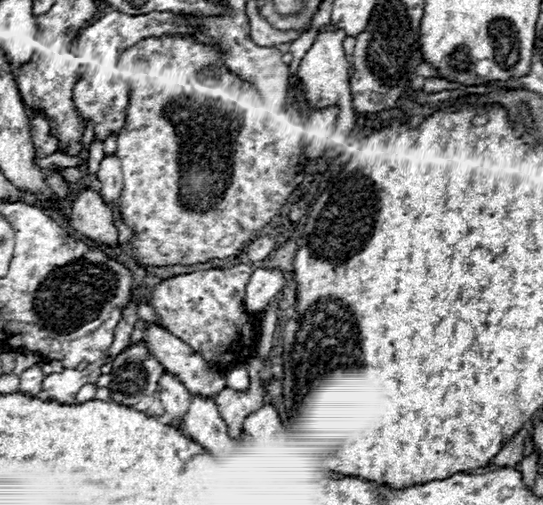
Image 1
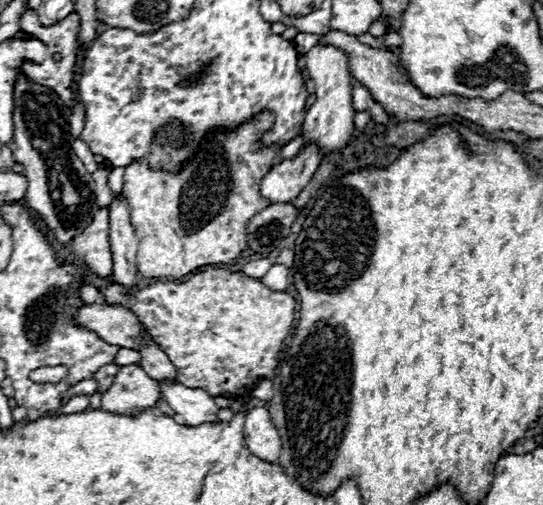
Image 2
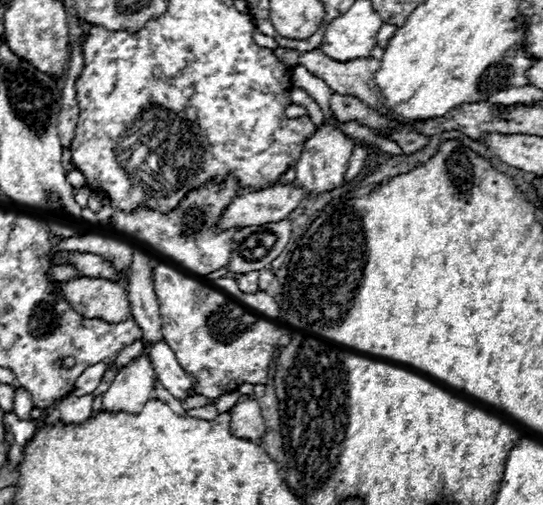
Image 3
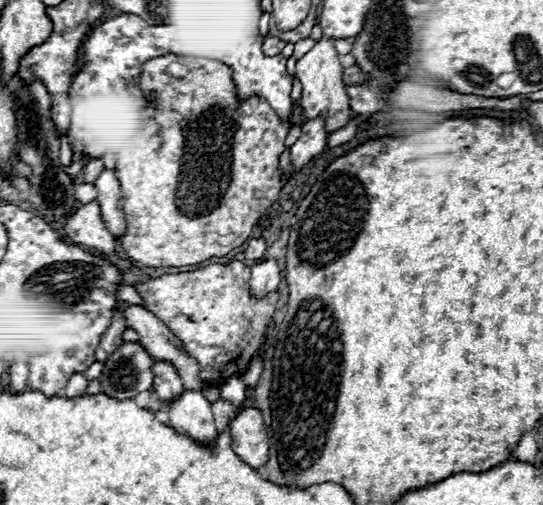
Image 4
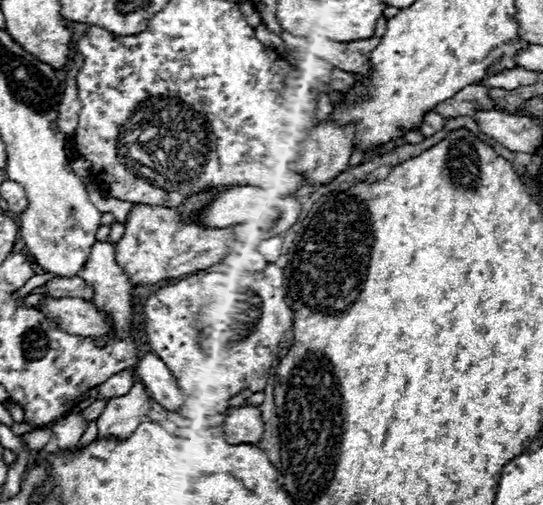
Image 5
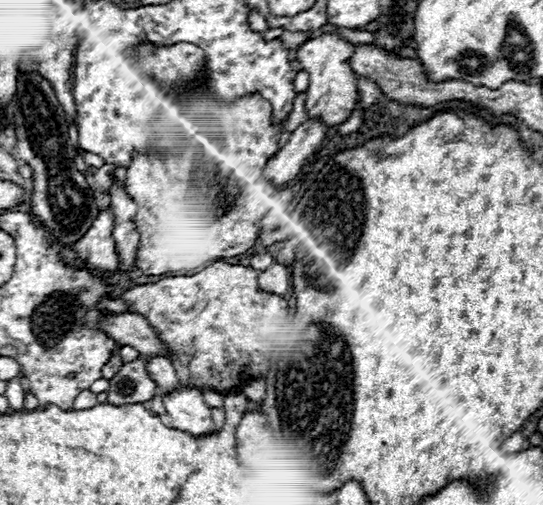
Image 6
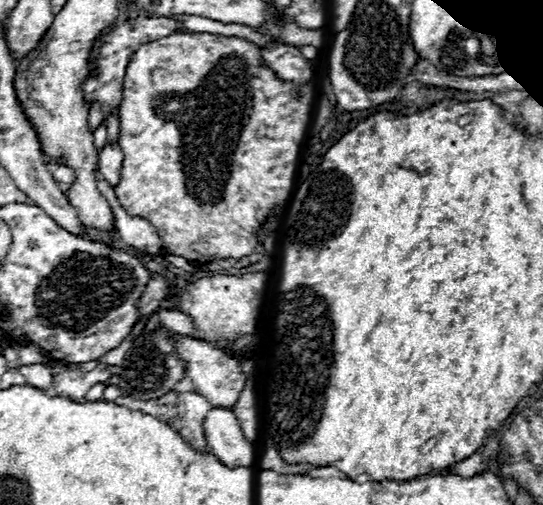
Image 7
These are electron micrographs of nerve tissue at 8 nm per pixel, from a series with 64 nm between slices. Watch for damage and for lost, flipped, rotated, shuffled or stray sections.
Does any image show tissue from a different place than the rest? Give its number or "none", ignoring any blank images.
none

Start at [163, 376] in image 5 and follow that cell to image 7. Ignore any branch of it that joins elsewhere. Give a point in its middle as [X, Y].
[230, 447]

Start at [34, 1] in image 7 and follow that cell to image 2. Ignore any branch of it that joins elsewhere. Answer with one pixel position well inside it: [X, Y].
[0, 69]

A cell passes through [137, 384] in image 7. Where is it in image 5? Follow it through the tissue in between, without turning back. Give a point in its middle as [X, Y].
[120, 416]

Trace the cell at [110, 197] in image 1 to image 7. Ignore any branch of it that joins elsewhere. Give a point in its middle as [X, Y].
[110, 161]

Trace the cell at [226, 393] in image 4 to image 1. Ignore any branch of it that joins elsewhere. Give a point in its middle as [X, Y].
[238, 378]

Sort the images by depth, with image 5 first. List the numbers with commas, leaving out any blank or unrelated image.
5, 3, 2, 6, 4, 1, 7

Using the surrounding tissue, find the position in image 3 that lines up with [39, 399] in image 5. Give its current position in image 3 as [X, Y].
[45, 381]

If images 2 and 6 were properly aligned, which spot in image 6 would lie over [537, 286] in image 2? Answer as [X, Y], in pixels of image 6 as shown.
[534, 284]

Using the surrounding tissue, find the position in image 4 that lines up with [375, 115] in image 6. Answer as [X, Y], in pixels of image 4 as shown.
[371, 126]

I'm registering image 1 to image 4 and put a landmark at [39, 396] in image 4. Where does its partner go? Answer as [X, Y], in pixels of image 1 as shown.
[50, 408]

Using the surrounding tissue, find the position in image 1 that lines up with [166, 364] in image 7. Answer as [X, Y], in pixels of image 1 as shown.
[150, 363]

